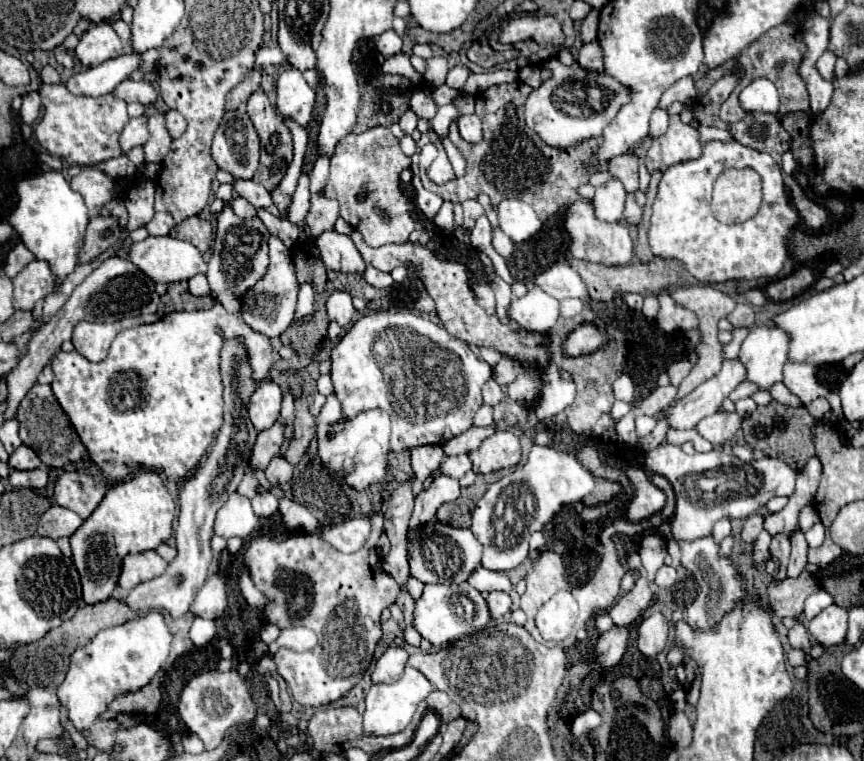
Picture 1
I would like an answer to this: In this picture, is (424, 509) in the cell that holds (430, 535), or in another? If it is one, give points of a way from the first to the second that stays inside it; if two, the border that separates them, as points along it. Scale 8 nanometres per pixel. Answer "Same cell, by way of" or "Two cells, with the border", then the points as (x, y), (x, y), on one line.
Two cells, with the border (410, 545), (412, 543), (412, 537), (415, 535), (416, 531), (420, 529), (421, 526), (428, 525), (428, 523), (433, 523), (435, 520)

